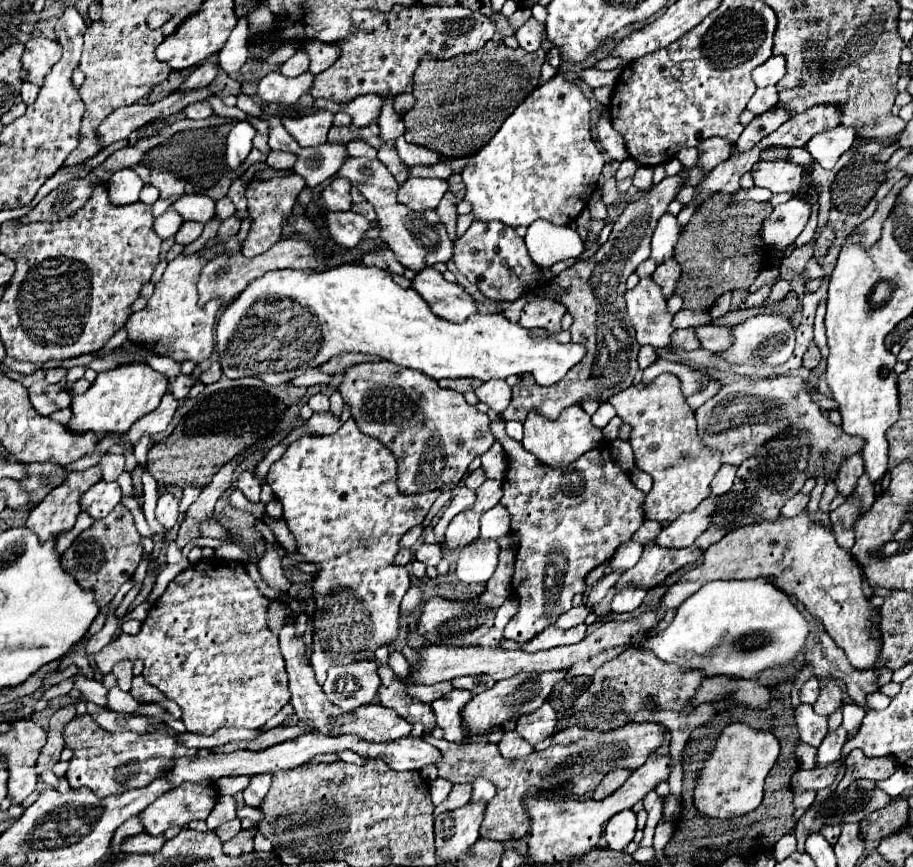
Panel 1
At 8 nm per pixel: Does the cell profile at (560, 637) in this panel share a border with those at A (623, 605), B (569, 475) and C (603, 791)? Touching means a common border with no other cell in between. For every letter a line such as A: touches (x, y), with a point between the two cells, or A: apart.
A: apart
B: touches (538, 634)
C: apart

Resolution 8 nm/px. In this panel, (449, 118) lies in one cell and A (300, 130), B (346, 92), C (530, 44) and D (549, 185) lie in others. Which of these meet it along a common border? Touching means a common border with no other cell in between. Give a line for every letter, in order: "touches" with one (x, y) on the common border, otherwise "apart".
A: apart
B: touches (445, 57)
C: touches (527, 50)
D: touches (505, 120)

